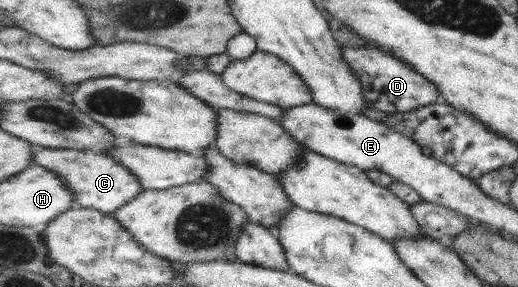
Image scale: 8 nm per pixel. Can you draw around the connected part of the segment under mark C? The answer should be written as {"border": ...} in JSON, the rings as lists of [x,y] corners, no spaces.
{"border":[[[37,147],[33,162],[59,172],[67,186],[75,192],[75,200],[83,207],[109,215],[118,212],[126,203],[130,203],[145,191],[139,177],[130,168],[126,168],[103,151]]]}

